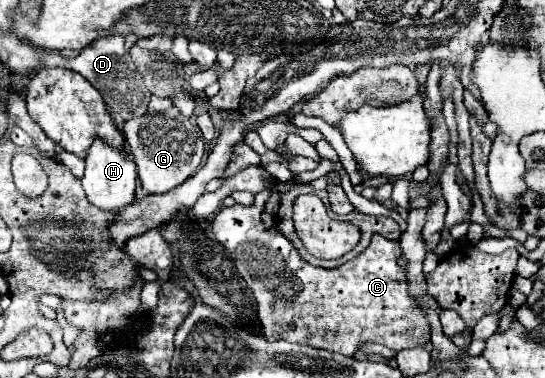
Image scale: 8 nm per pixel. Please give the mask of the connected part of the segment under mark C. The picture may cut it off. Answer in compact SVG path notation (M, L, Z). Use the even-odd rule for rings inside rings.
M266 189L256 194L252 206L236 204L230 208L222 208L212 220L212 230L216 240L230 252L236 270L254 292L254 298L258 302L258 318L264 328L264 336L268 340L282 338L298 344L308 344L318 350L324 348L330 352L340 352L346 356L354 356L354 352L362 342L384 344L394 352L400 352L404 348L424 346L426 342L430 342L430 324L424 312L410 298L404 268L400 268L396 262L402 254L398 240L386 240L376 234L370 246L362 254L342 264L340 268L324 270L312 266L304 258L300 258L298 250L292 246L290 240L286 240L284 234L280 234L276 226L274 228L264 226L260 212L270 197L270 192Z

